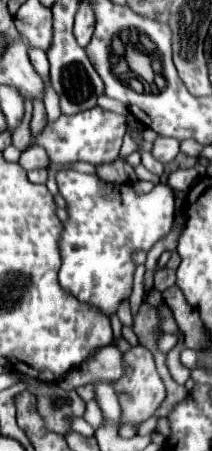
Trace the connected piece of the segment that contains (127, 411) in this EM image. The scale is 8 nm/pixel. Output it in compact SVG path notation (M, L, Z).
M142 345L130 347L130 351L126 351L122 355L122 361L124 361L126 375L120 377L118 381L114 381L112 387L118 393L118 401L120 401L120 409L122 409L120 421L122 423L132 423L136 427L136 431L138 431L138 427L140 427L142 421L154 417L154 413L158 411L160 403L166 397L166 389L164 389L164 383L162 383L158 371L156 371L154 357L152 357L152 353L146 347L142 347Z

